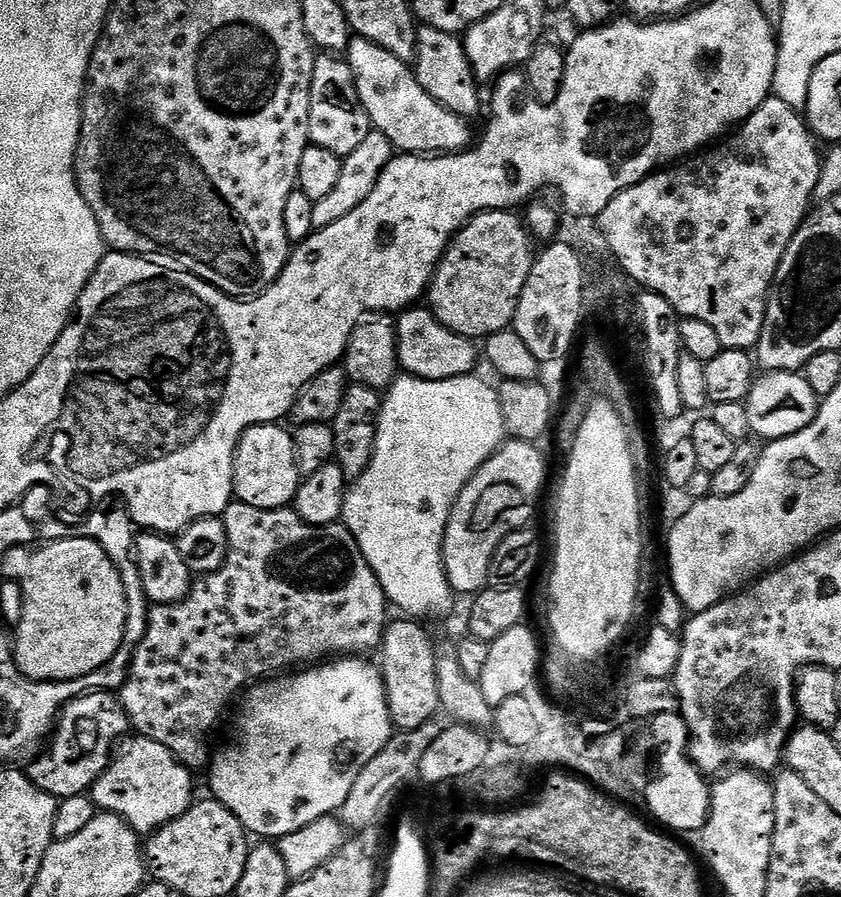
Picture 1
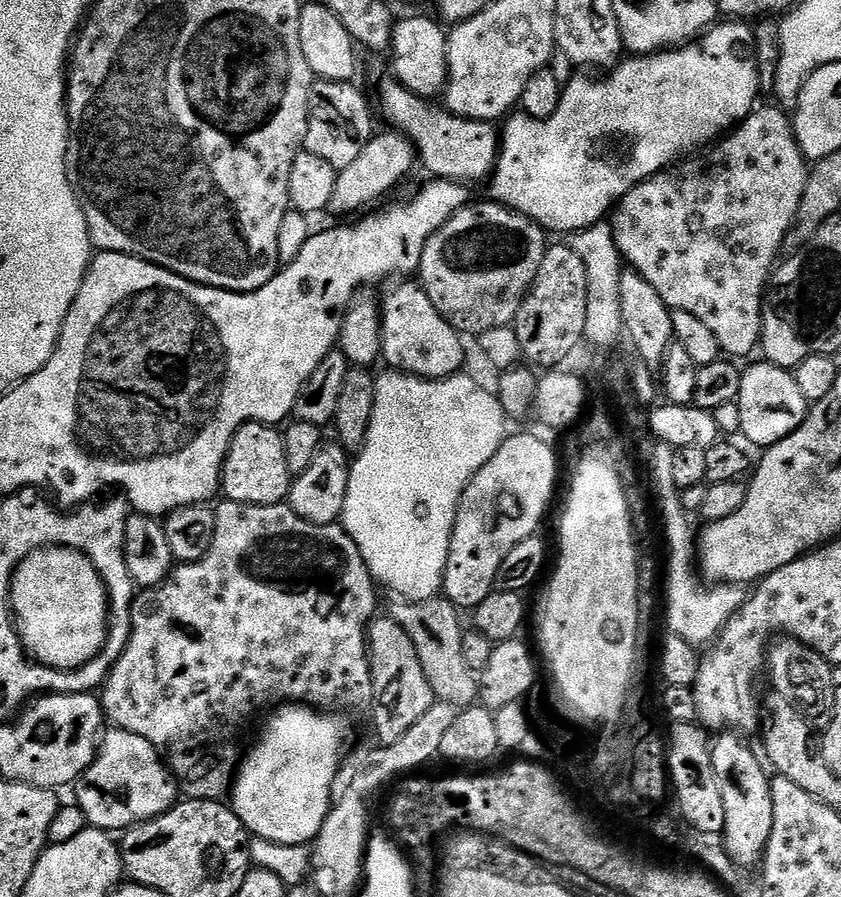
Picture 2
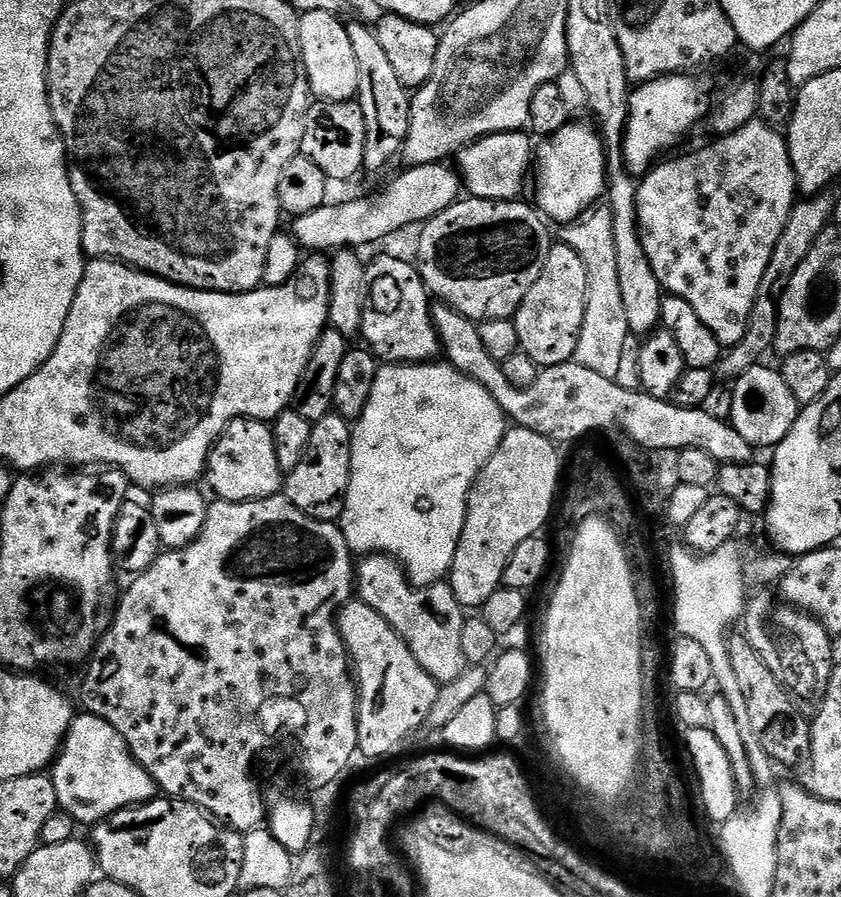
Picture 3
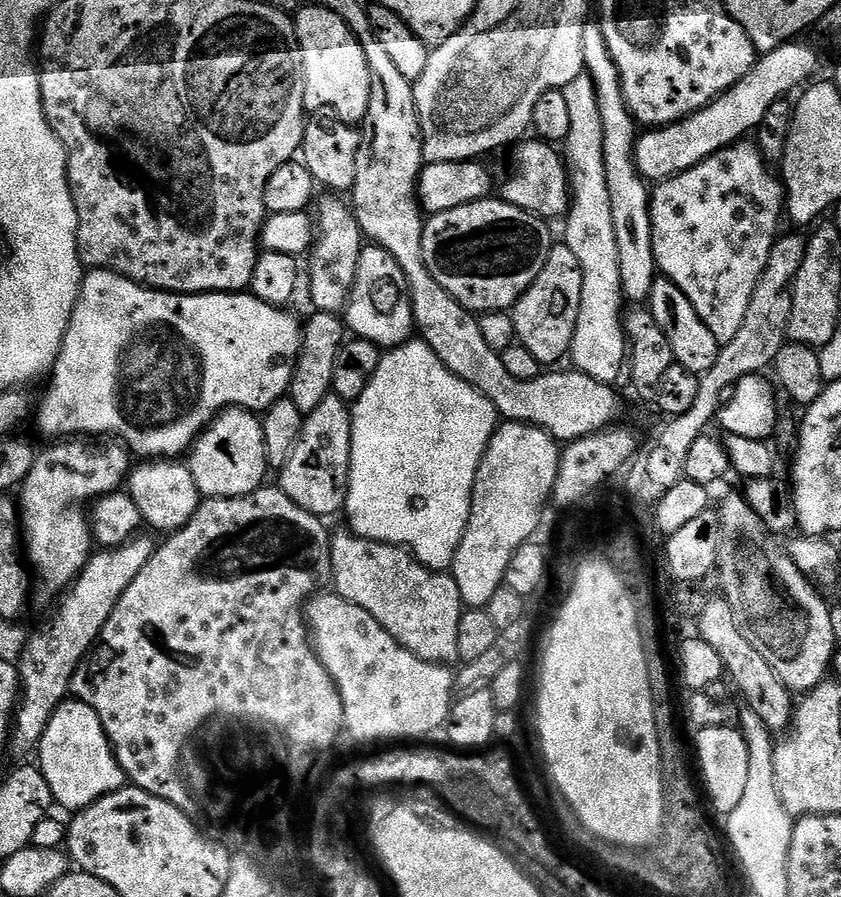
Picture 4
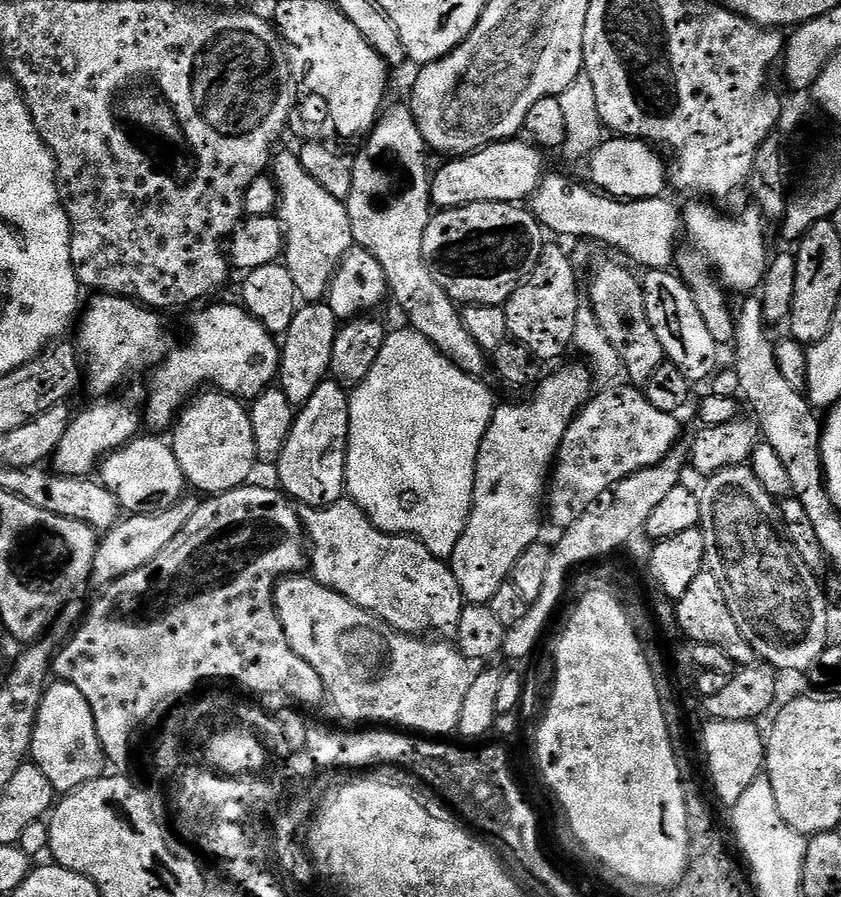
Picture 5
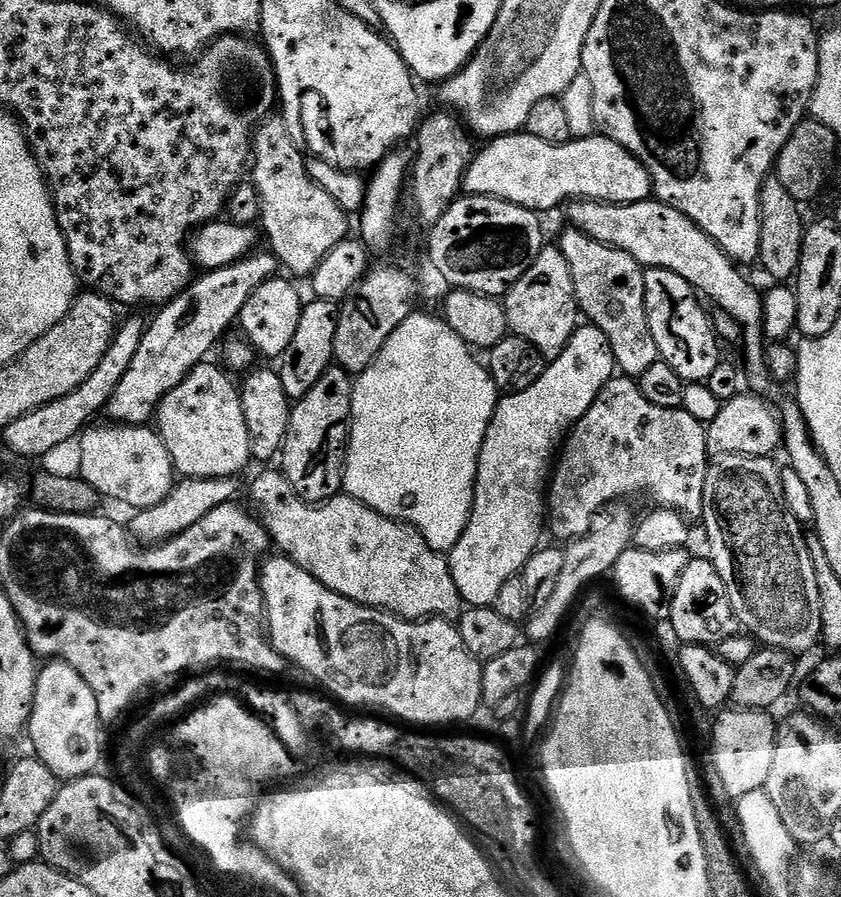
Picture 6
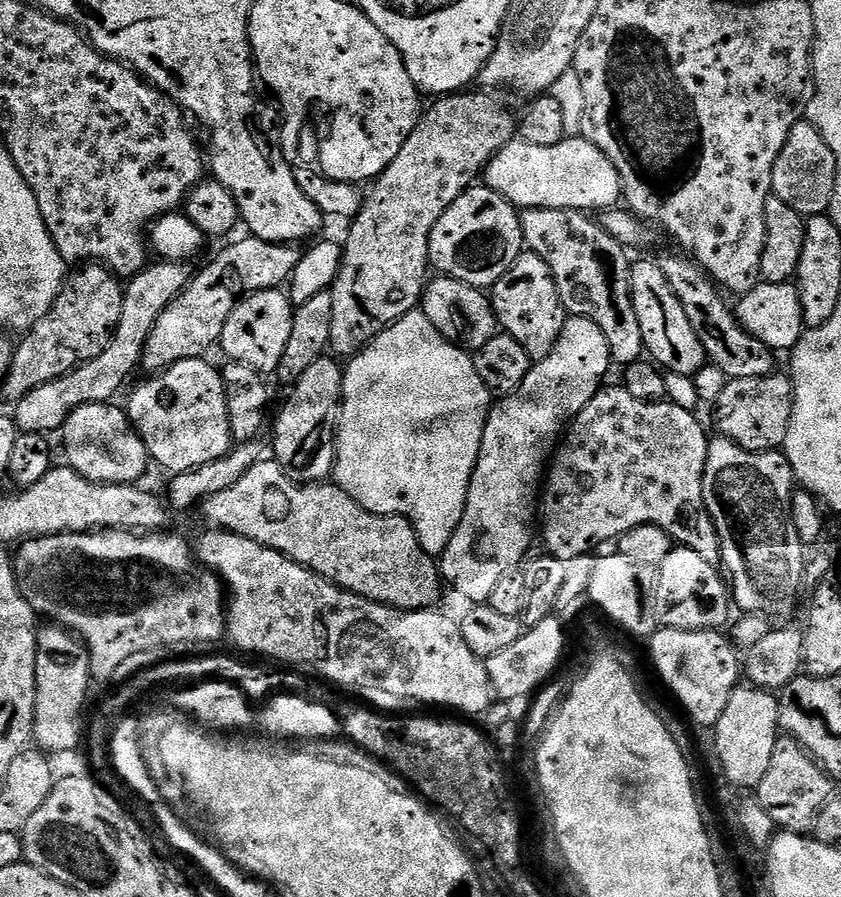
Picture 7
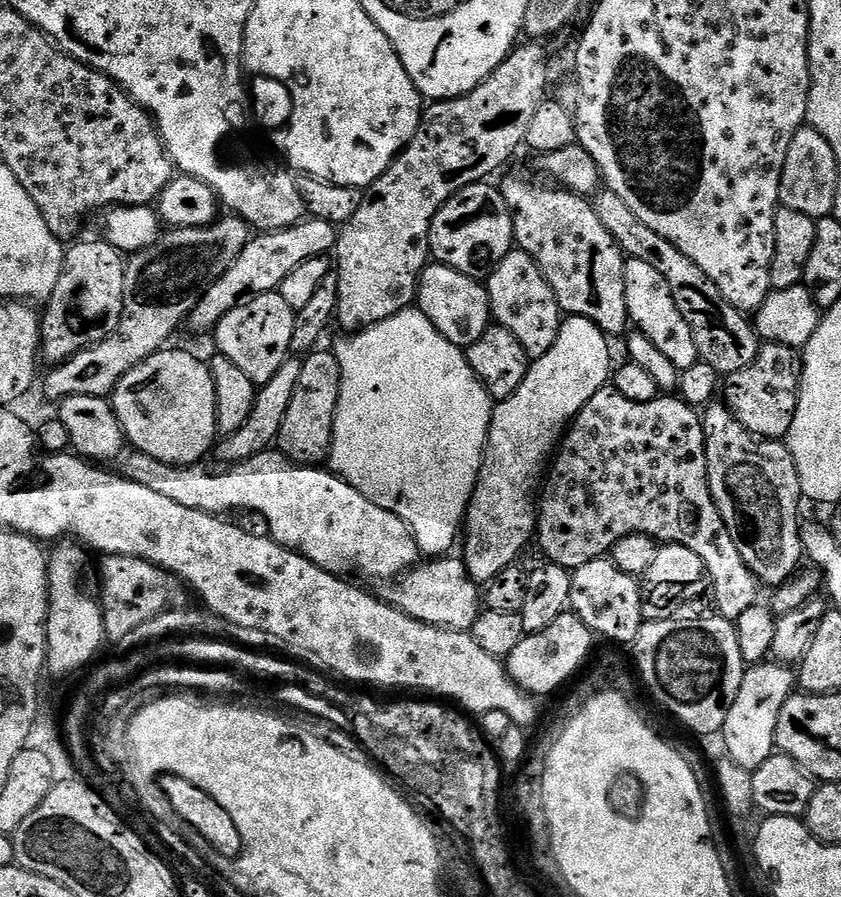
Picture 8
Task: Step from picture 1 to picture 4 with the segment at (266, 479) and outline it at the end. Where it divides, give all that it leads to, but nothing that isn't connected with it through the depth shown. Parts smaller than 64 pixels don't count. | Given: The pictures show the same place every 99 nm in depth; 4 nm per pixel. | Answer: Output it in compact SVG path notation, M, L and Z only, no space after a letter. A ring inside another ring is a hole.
M225 408L197 436L186 463L201 497L221 500L256 492L265 483L264 475L270 472L261 417L247 408Z

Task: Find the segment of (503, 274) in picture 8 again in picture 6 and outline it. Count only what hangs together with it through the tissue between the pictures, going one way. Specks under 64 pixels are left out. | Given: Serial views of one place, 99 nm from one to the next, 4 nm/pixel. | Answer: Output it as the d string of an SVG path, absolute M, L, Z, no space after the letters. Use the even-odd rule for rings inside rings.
M559 247L541 248L539 254L525 267L524 273L510 285L502 303L504 313L508 315L508 327L515 335L541 353L559 352L578 327L576 290L570 278L570 265Z

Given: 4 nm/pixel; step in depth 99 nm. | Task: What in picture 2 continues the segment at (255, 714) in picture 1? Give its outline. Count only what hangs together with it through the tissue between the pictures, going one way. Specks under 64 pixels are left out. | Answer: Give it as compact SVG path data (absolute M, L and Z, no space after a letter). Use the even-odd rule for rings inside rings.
M289 702L285 705L279 705L276 709L273 709L269 715L270 718L266 722L266 726L262 730L262 734L256 744L247 756L246 761L241 761L239 768L235 775L232 789L230 792L230 806L237 816L242 821L244 827L248 829L249 833L257 839L266 841L274 841L275 844L280 845L309 845L318 833L321 832L322 822L328 816L328 812L331 808L332 801L332 784L336 780L337 774L340 772L340 767L344 763L347 757L346 750L348 744L352 740L352 726L349 720L338 714L324 714L322 710L316 709L309 705L302 705L298 702Z

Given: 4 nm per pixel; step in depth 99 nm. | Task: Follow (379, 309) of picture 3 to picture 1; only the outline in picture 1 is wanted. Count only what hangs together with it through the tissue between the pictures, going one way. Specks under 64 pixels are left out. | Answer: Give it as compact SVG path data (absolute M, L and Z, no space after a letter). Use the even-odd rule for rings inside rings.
M413 306L399 313L395 325L400 367L407 375L417 376L420 380L449 380L471 376L477 371L477 345L465 336L446 330L427 307Z

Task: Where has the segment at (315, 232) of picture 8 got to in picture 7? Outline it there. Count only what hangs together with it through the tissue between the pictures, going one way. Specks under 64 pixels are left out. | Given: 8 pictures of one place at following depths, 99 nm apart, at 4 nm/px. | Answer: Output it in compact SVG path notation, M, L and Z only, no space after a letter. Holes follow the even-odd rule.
M249 235L247 239L230 245L209 268L204 268L201 272L197 271L184 292L158 318L148 344L144 347L142 368L143 371L148 371L145 373L159 374L179 360L194 360L203 357L204 351L211 344L215 345L219 341L222 330L226 326L226 318L230 318L230 314L243 297L254 292L271 292L291 281L292 272L298 266L302 255L299 247L290 244L271 244L253 235Z

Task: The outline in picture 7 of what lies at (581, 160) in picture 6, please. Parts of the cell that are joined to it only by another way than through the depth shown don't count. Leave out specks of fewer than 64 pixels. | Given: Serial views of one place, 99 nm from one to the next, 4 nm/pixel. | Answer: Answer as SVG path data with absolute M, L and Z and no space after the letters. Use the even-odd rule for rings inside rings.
M513 138L488 163L482 180L520 210L573 208L576 212L596 214L617 207L622 200L620 175L614 162L587 138L565 138L558 146L530 146L530 142Z

